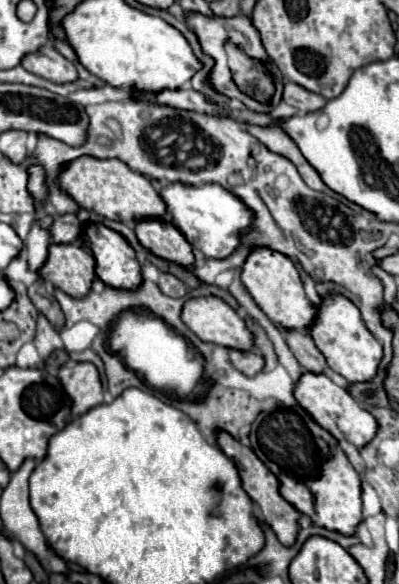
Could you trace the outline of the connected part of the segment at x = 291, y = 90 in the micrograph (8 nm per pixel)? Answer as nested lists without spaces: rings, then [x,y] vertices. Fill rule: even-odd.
[[[296,83],[284,85],[284,103],[292,105],[298,113],[312,113],[326,105],[326,99],[322,95],[316,95],[312,91],[306,91],[304,87],[298,87]]]

